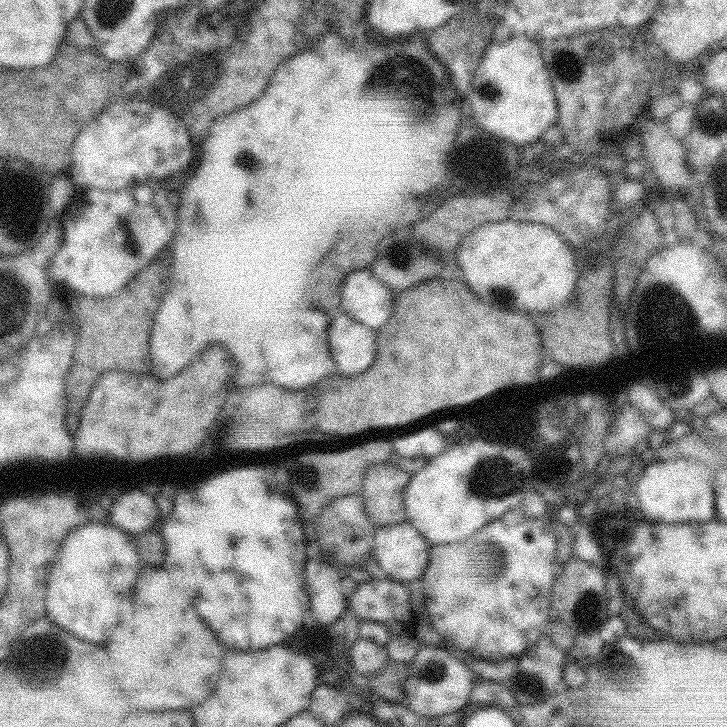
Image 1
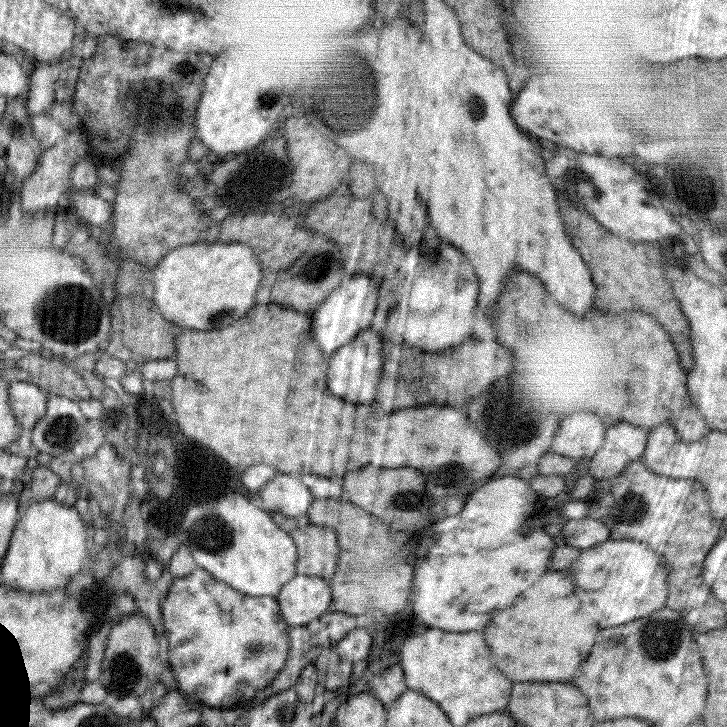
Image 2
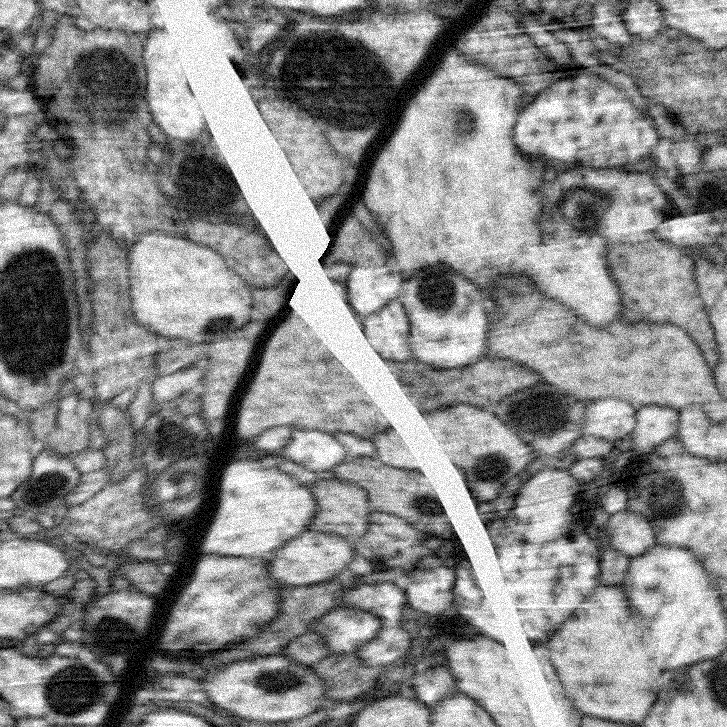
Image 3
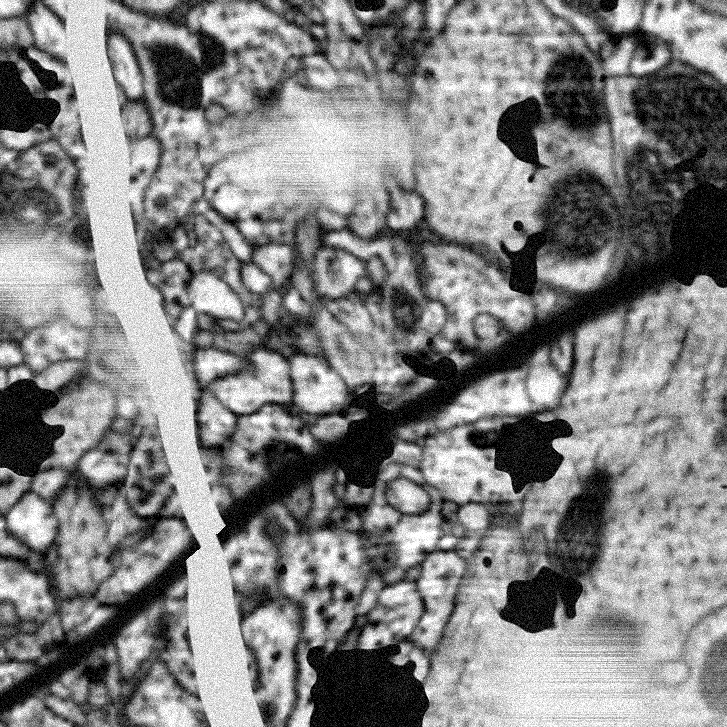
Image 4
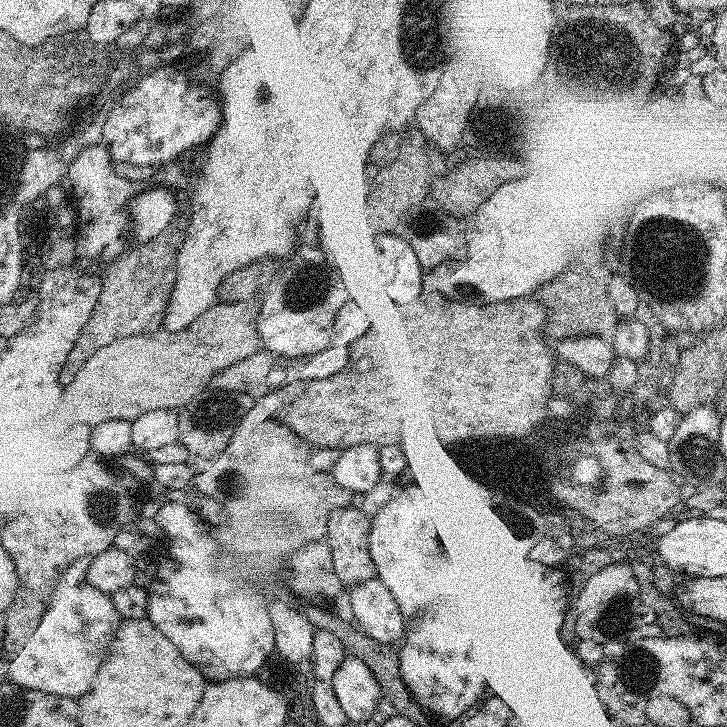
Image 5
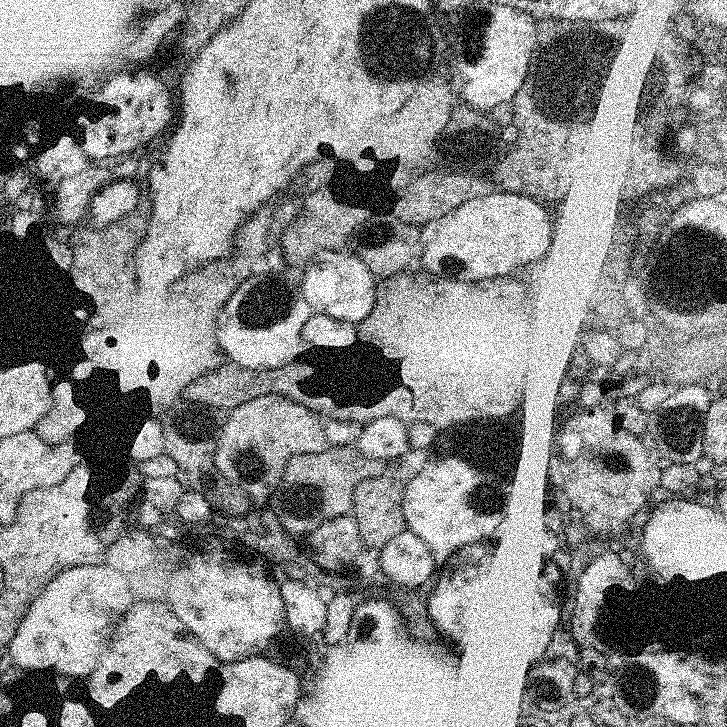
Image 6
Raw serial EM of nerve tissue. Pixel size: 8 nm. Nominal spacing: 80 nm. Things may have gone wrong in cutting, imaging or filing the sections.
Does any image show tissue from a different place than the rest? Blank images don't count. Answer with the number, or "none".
4

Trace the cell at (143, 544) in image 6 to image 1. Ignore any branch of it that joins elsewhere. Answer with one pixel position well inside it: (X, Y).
(135, 511)

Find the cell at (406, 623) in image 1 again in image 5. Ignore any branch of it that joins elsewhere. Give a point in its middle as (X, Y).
(327, 650)

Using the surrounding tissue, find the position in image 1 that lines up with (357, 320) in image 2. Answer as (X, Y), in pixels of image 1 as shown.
(355, 307)

